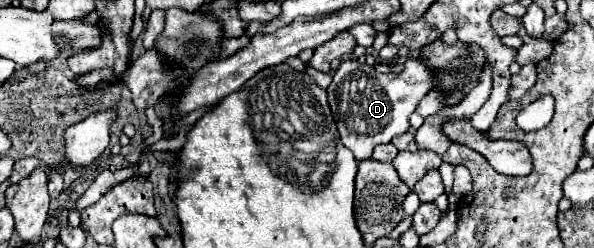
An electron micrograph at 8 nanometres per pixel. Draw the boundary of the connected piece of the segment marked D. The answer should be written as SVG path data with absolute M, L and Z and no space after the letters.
M356 60L342 62L328 86L328 102L342 144L352 150L356 160L366 160L372 156L376 144L388 144L394 136L408 132L410 116L418 102L430 92L432 82L432 72L420 66L418 60L406 60L400 74L380 74L372 66L358 64Z

